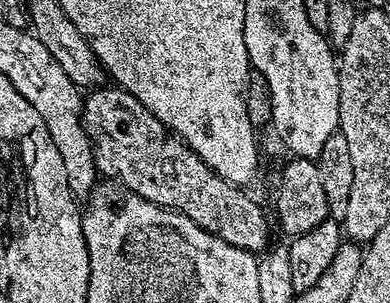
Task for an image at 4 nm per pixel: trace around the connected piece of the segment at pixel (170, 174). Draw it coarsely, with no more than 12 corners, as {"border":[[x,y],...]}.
{"border":[[92,88],[96,170],[241,251],[271,225],[127,89]]}

